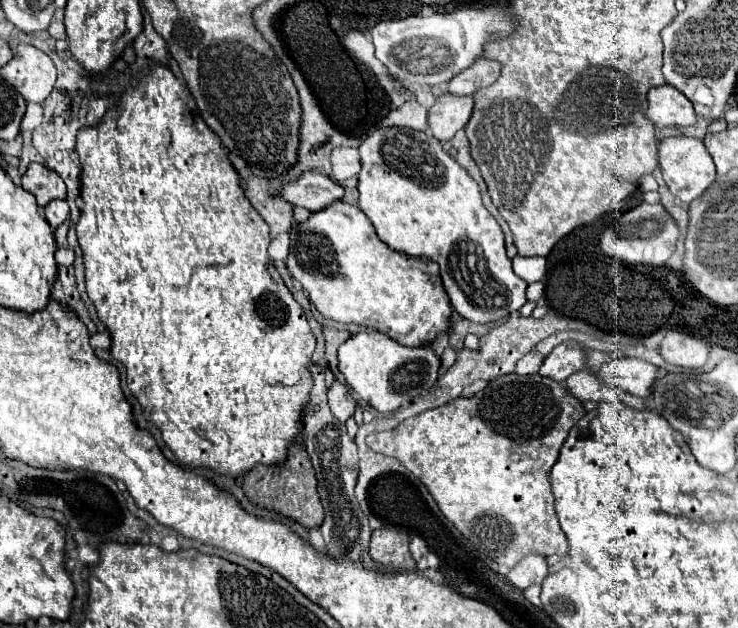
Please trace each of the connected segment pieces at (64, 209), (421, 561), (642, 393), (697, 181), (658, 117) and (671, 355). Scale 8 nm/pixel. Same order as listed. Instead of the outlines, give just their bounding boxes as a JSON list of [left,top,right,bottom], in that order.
[[45,201,69,229],[409,535,429,571],[597,357,659,399],[659,137,715,203],[647,85,697,127],[659,331,709,369]]

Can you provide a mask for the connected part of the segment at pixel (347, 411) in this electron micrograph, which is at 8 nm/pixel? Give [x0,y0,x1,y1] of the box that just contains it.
[329,381,355,423]

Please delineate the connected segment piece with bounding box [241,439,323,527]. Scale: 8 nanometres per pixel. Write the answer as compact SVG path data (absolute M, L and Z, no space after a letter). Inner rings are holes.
M295 439L293 445L289 445L285 465L283 463L269 465L269 467L257 465L247 475L241 477L241 487L253 503L273 509L285 517L291 517L305 527L313 527L323 521L323 507L317 495L317 479L311 461L307 457L307 451L299 439Z

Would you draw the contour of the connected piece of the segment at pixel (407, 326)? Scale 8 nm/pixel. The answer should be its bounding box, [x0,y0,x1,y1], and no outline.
[287,201,453,347]

